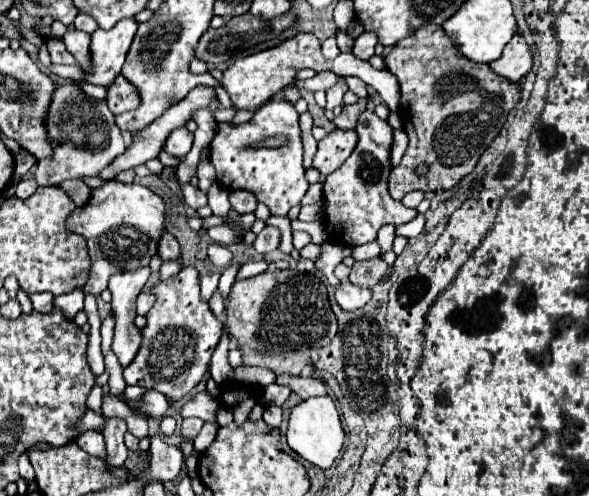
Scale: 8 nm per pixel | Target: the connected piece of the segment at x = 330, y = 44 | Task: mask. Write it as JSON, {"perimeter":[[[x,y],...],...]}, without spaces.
{"perimeter":[[[336,35],[328,37],[328,39],[322,43],[322,55],[324,55],[326,59],[334,59],[336,55],[340,55],[340,49],[338,49],[338,45],[336,45]]]}

